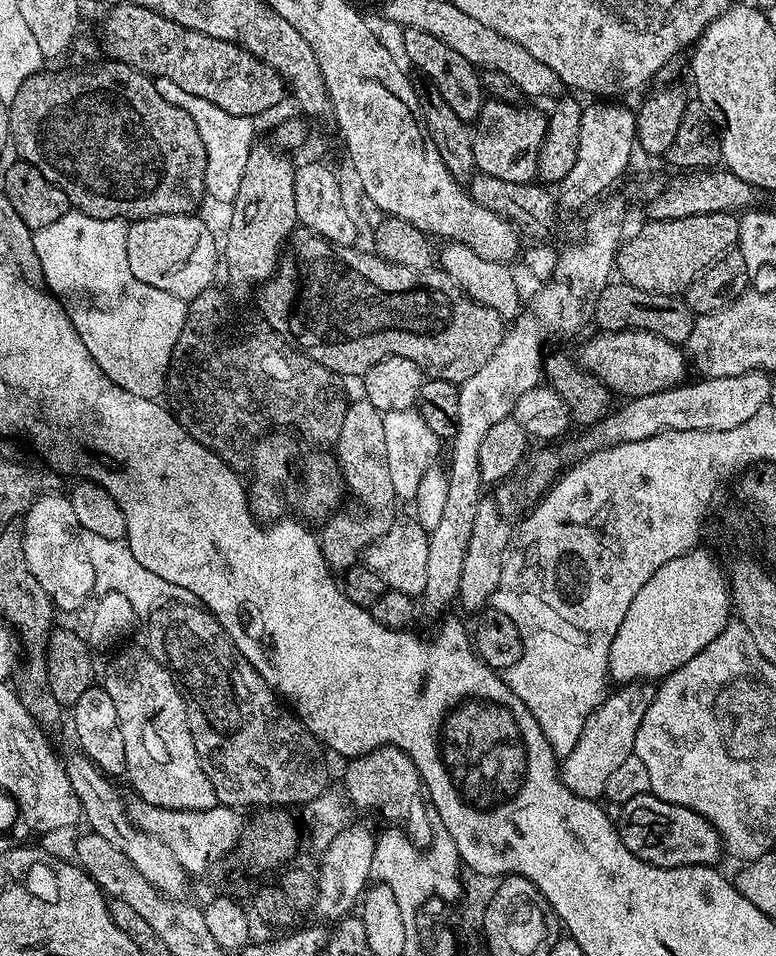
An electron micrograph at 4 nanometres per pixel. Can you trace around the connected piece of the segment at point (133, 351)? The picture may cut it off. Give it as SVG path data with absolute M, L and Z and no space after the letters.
M70 210L58 218L58 222L35 229L32 241L45 284L54 295L60 297L70 322L74 322L74 330L78 330L94 362L98 362L100 369L118 386L122 386L122 390L156 398L165 391L168 363L174 342L178 342L178 334L182 334L182 322L188 313L188 305L182 298L174 298L174 294L166 294L166 290L146 286L146 282L138 282L138 278L130 274L130 261L126 259L127 233L128 224L125 221L99 220Z

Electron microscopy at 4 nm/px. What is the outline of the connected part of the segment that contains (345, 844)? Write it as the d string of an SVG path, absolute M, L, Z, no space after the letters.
M352 822L319 853L320 869L314 872L317 890L314 912L321 916L321 921L339 921L359 905L370 880L376 842L377 837L374 834L372 836L370 829Z

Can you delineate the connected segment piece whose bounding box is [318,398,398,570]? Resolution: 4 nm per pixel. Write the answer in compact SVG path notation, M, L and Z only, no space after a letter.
M363 398L353 399L346 410L346 418L342 418L342 434L338 434L336 439L334 455L340 461L346 503L323 521L324 529L319 529L318 532L324 561L333 570L357 567L367 549L384 536L397 520L398 501L394 494L394 482L390 482L390 466L386 466L383 421L384 413Z

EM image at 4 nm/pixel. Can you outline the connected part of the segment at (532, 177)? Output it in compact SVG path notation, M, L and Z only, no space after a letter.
M485 99L480 107L480 116L474 122L474 135L472 137L474 162L476 172L485 172L494 178L502 178L502 182L515 184L531 184L537 179L536 167L538 154L548 129L548 117L536 108L519 108L516 104L507 104L504 100Z

